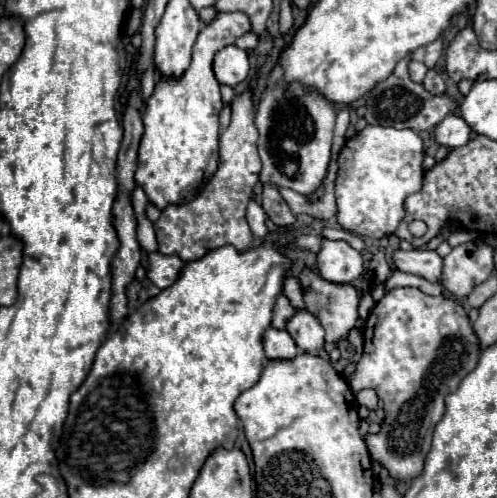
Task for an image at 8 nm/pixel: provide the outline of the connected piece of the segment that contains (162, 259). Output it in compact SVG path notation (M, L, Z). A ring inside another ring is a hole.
M148 253L148 279L158 287L158 289L166 289L170 287L182 269L184 261L180 257L170 257L170 255L162 255L162 253Z

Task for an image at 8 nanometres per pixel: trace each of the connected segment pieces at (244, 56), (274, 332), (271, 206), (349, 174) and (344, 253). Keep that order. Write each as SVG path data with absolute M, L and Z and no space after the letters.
M228 45L214 55L212 69L218 83L236 87L248 77L248 71L250 71L248 53L244 49L238 49L236 45Z
M272 327L264 333L262 343L264 343L266 357L270 361L274 361L274 359L294 359L300 353L300 349L294 345L292 337L286 331L278 331L278 329L272 329Z
M264 183L264 193L262 193L262 207L266 211L266 215L276 223L276 225L290 225L294 223L294 215L288 207L288 203L282 199L282 195L278 193L276 185Z
M366 125L354 137L346 139L346 145L338 155L338 175L334 181L338 225L360 237L382 239L386 235L392 235L398 223L404 219L404 199L422 189L422 179L424 179L422 161L424 161L424 141L412 129L390 129L382 125Z
M322 241L322 249L318 253L318 269L320 277L330 283L354 283L364 275L362 255L352 249L346 241Z

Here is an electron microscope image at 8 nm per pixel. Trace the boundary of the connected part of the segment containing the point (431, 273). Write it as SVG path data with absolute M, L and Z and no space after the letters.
M396 251L394 263L400 271L424 277L428 281L442 279L442 257L436 251Z

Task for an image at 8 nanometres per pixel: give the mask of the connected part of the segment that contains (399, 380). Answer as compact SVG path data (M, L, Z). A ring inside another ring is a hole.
M396 287L374 305L364 327L364 353L356 363L354 373L344 375L350 389L374 389L384 403L384 423L378 435L366 435L370 457L380 461L394 479L410 481L424 469L426 453L430 451L430 429L434 425L432 411L444 403L448 393L454 393L460 381L474 369L480 357L480 341L472 329L468 313L460 303L444 295L432 297L414 287Z

